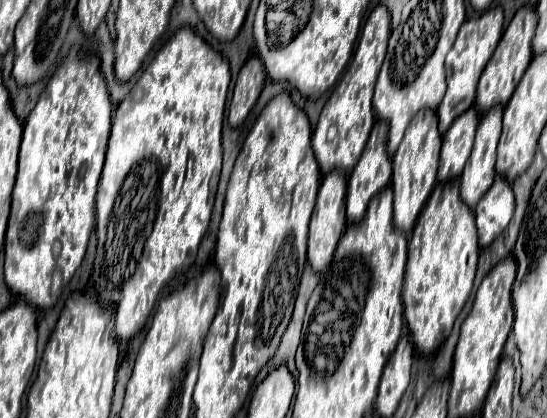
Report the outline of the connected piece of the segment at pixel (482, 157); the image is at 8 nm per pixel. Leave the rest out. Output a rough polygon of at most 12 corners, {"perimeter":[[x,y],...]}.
{"perimeter":[[502,107],[480,119],[460,179],[470,209],[494,183]]}

